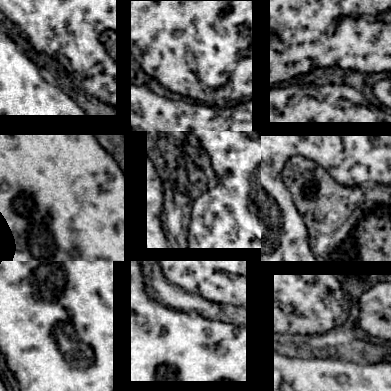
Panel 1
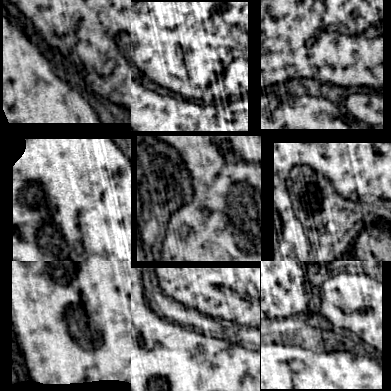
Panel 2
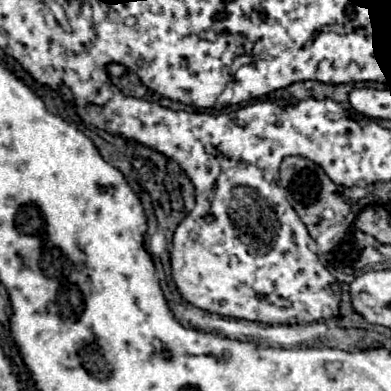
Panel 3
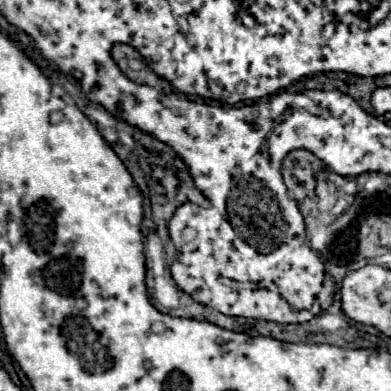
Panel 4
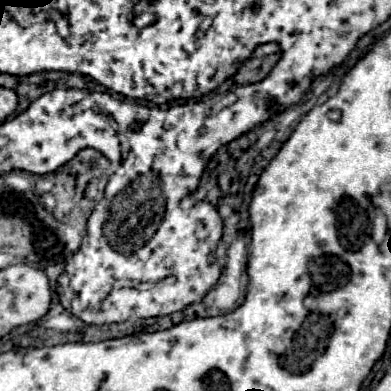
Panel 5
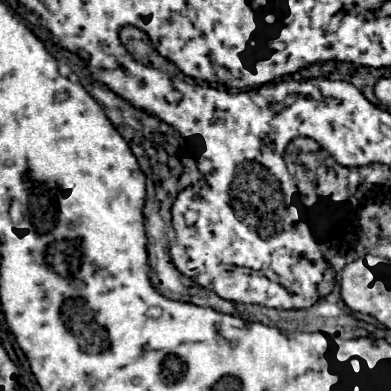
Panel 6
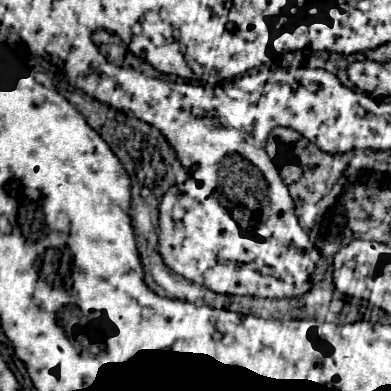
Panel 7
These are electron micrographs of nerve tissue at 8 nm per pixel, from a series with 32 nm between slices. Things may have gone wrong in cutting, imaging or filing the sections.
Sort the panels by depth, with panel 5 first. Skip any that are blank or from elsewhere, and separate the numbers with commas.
5, 4, 6, 7, 1, 2, 3

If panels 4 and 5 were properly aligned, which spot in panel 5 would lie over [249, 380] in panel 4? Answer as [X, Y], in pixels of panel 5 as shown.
[141, 380]

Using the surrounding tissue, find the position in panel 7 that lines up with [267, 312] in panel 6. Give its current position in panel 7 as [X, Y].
[260, 303]

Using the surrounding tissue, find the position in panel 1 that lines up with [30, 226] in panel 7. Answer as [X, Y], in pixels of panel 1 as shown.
[36, 244]

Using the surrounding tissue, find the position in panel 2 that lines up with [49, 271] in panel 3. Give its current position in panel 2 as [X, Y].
[47, 249]

